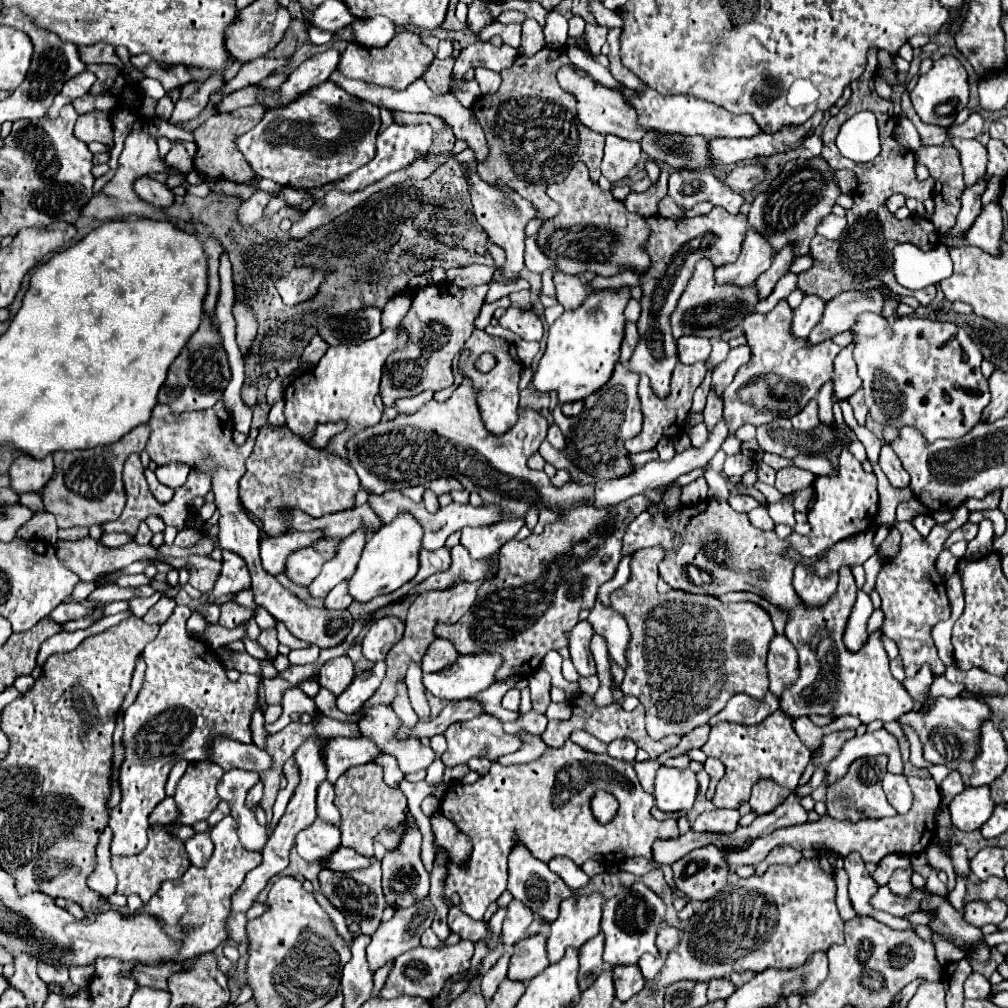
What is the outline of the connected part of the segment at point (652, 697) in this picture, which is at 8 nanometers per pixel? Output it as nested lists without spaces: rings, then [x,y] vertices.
[[[642,548],[642,550],[636,550],[634,556],[632,556],[632,560],[630,560],[630,578],[628,578],[628,582],[622,588],[618,588],[618,590],[614,590],[610,594],[612,608],[626,618],[628,628],[630,628],[630,644],[628,644],[628,650],[626,650],[626,670],[624,670],[624,682],[622,682],[620,690],[624,692],[624,696],[636,696],[644,704],[644,708],[646,708],[646,732],[654,740],[660,740],[660,738],[664,738],[668,734],[684,736],[684,734],[692,732],[696,726],[706,724],[714,714],[718,714],[726,706],[726,702],[734,694],[738,694],[738,692],[744,692],[744,694],[760,700],[768,692],[766,656],[768,656],[768,644],[774,638],[774,628],[772,628],[770,616],[760,606],[756,606],[752,602],[724,604],[718,598],[712,598],[712,596],[696,596],[696,594],[688,594],[688,592],[666,592],[666,594],[658,594],[658,590],[656,590],[656,582],[658,582],[658,562],[662,560],[662,556],[664,556],[664,550],[662,548]]]

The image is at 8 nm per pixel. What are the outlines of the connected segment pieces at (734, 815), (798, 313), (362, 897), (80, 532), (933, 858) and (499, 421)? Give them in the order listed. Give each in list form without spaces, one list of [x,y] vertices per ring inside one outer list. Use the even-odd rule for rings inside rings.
[[[712,810],[698,816],[692,830],[694,832],[718,832],[718,834],[730,834],[738,828],[740,812],[738,810]]]
[[[806,296],[802,300],[802,304],[792,312],[792,326],[790,326],[790,334],[794,338],[806,338],[810,334],[810,330],[814,328],[814,324],[818,324],[818,320],[822,318],[826,302],[820,300],[818,296]]]
[[[372,860],[370,868],[364,870],[356,870],[356,880],[352,876],[346,876],[342,872],[330,872],[330,870],[322,870],[320,872],[320,886],[324,896],[344,914],[344,916],[352,916],[354,922],[360,924],[360,932],[362,934],[374,934],[380,926],[380,918],[382,918],[382,910],[386,908],[386,900],[382,894],[382,872],[380,872],[380,862]]]
[[[70,528],[70,530],[58,530],[58,540],[62,542],[74,542],[88,536],[88,528]]]
[[[930,843],[925,855],[931,866],[944,870],[947,876],[950,877],[948,884],[946,884],[946,890],[952,892],[954,886],[956,886],[956,878],[950,857],[946,856],[934,843]]]
[[[474,330],[472,332],[472,338],[466,340],[464,344],[466,350],[470,350],[470,358],[468,362],[464,364],[462,372],[458,372],[456,376],[456,382],[450,386],[450,388],[444,388],[442,392],[436,392],[434,394],[434,400],[438,402],[444,402],[452,396],[452,392],[456,390],[456,386],[466,378],[470,378],[472,386],[478,390],[478,410],[480,410],[480,416],[482,416],[482,422],[484,422],[484,428],[490,430],[490,434],[494,436],[502,436],[504,432],[508,432],[516,420],[518,420],[518,378],[520,378],[520,370],[522,370],[522,364],[518,360],[518,354],[516,354],[516,348],[514,344],[510,342],[504,342],[502,338],[494,338],[494,336],[488,336],[484,330]],[[482,352],[492,352],[498,360],[498,364],[488,372],[488,374],[480,374],[474,370],[474,362],[476,358],[482,354]]]

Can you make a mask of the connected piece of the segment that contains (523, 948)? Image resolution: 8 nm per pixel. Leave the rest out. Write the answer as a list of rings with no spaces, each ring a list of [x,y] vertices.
[[[542,934],[522,938],[514,944],[514,954],[508,968],[508,978],[528,982],[540,974],[550,962],[546,960],[546,938]]]

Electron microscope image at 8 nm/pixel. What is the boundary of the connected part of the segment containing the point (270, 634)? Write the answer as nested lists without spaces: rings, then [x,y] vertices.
[[[270,628],[270,630],[262,630],[260,636],[258,636],[258,644],[266,650],[268,654],[268,660],[274,660],[276,658],[276,650],[278,650],[278,640],[276,640],[276,628]]]

